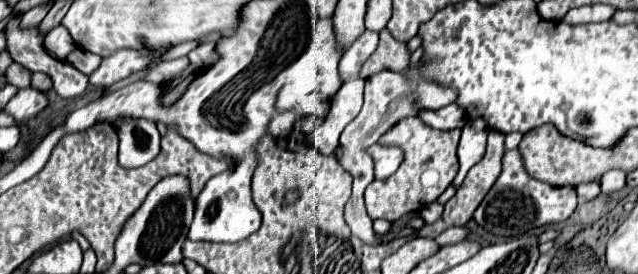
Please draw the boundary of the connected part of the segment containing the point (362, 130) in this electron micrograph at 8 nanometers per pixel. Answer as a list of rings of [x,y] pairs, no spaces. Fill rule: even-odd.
[[[421,59],[407,73],[381,71],[375,77],[367,79],[367,83],[365,83],[365,103],[361,107],[361,113],[345,127],[345,131],[341,133],[341,139],[339,139],[339,145],[343,149],[339,163],[353,177],[353,193],[351,193],[347,205],[345,205],[345,219],[347,219],[347,225],[351,227],[352,234],[363,242],[374,245],[384,242],[375,233],[373,219],[367,215],[365,203],[363,203],[363,191],[373,181],[373,159],[369,157],[367,147],[375,145],[381,139],[381,135],[385,135],[401,119],[417,117],[421,111],[441,109],[449,103],[455,103],[455,99],[457,99],[455,89],[445,89],[443,85],[425,81],[425,77],[421,77]]]

